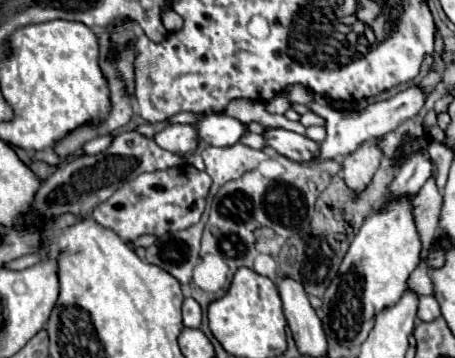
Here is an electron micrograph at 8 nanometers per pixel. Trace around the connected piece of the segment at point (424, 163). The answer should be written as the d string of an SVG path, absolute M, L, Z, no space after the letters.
M419 148L415 154L407 158L399 174L393 178L389 194L417 194L431 174L433 174L431 156L425 148Z

